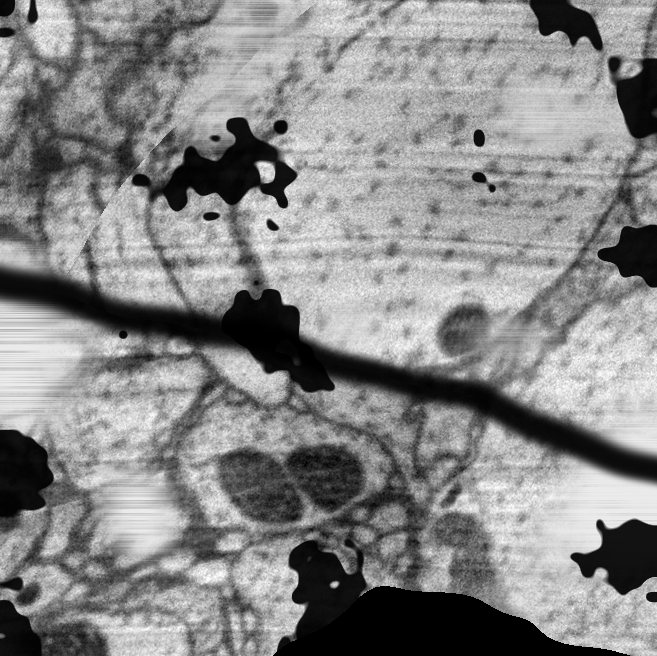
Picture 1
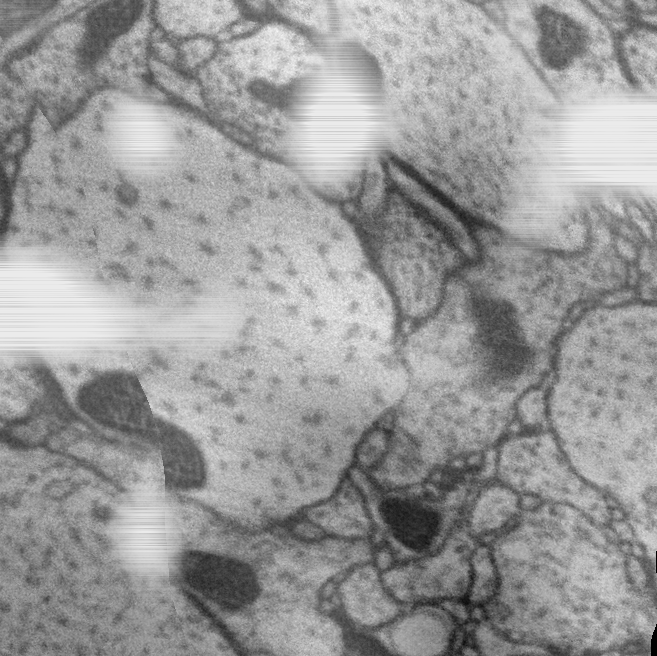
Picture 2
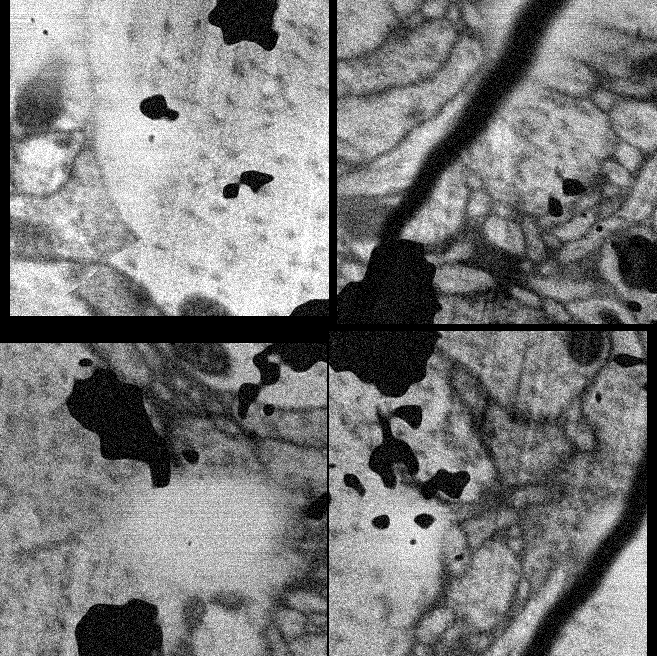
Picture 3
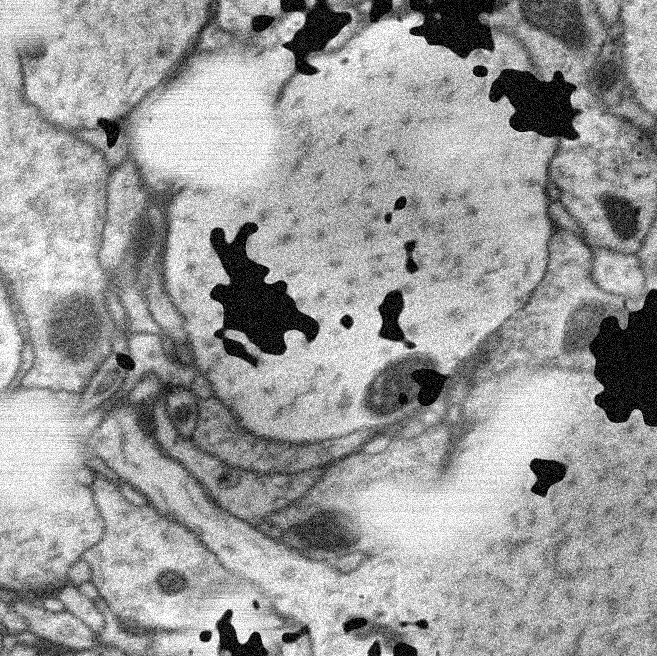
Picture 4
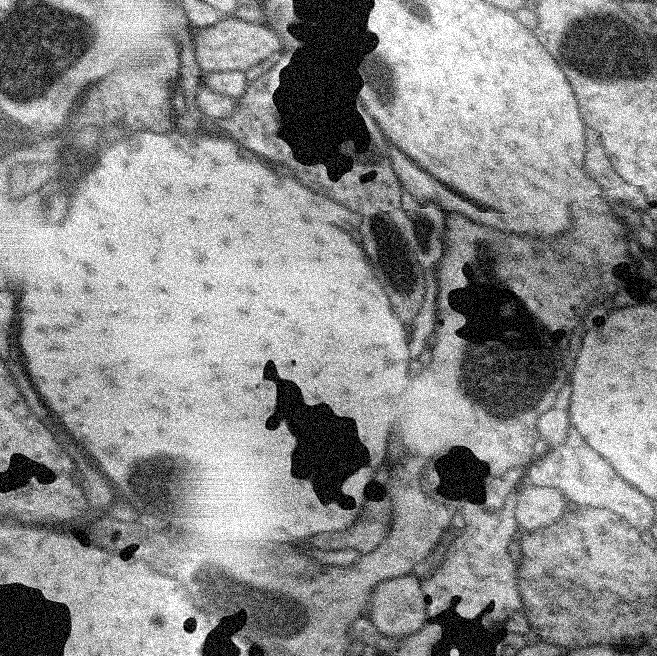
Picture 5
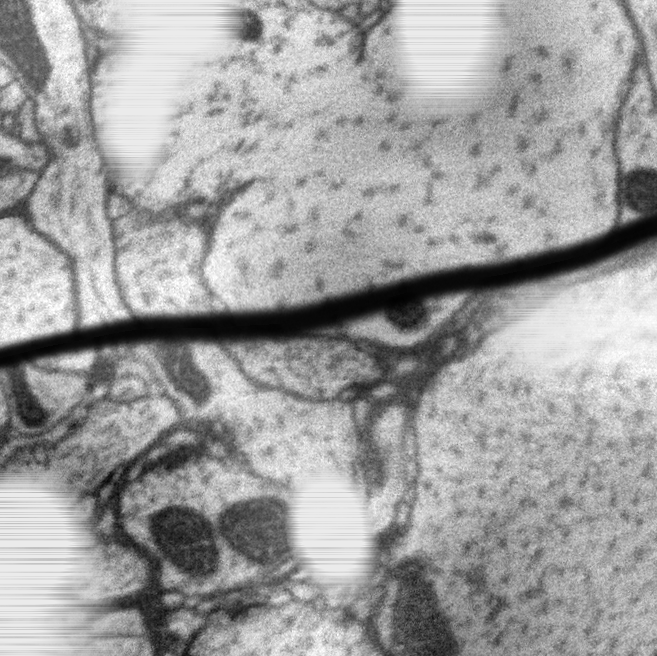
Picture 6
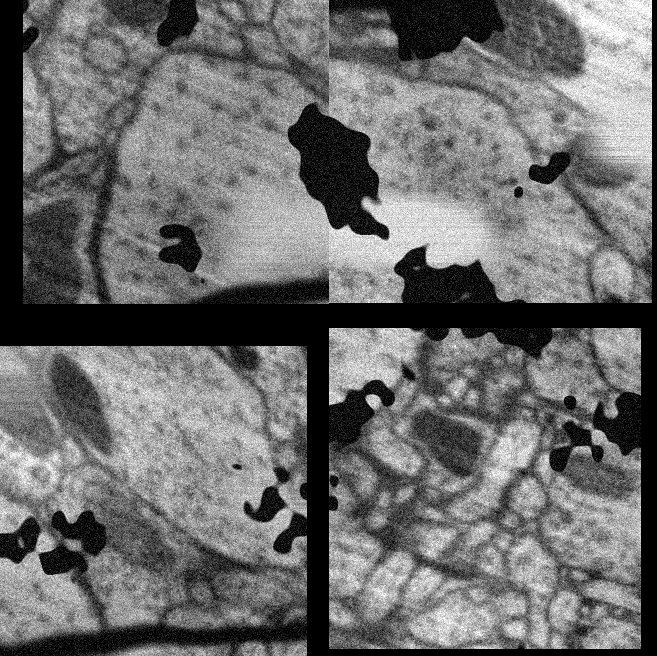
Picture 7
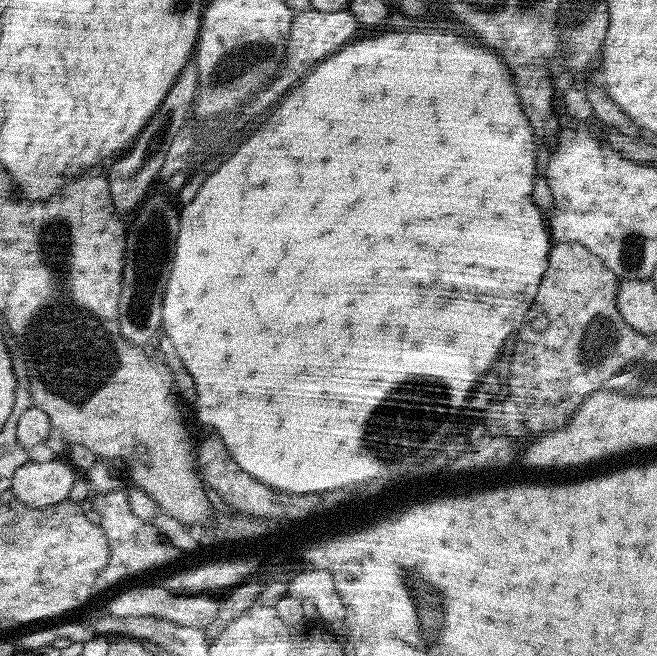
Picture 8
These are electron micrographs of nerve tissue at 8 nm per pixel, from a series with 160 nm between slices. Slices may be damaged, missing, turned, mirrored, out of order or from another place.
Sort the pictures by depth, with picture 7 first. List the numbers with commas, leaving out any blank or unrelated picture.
7, 2, 5, 8, 4, 3, 1, 6

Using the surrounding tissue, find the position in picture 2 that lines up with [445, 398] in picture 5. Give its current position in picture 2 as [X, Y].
[424, 381]

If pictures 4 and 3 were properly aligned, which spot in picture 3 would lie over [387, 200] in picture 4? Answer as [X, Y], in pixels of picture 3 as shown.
[258, 119]

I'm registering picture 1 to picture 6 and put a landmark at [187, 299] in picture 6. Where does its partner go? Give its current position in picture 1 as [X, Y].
[218, 251]

